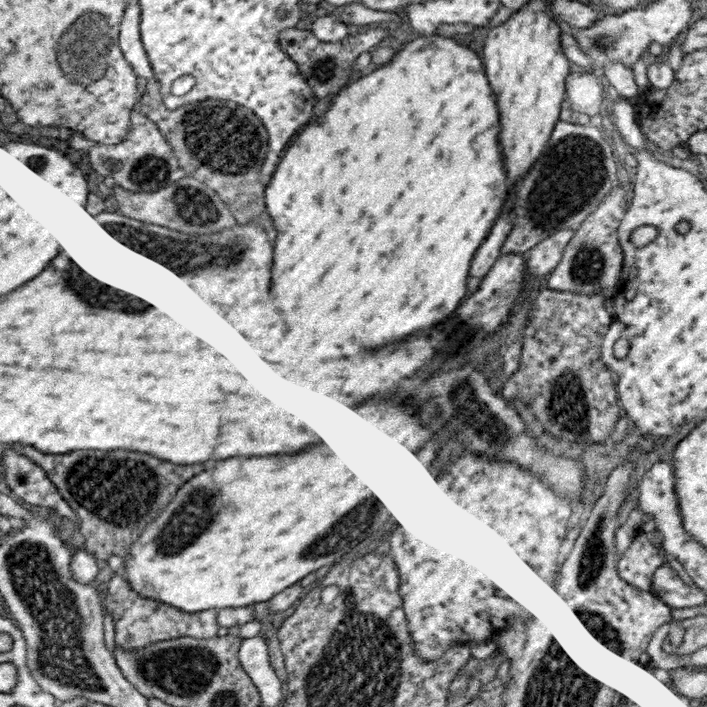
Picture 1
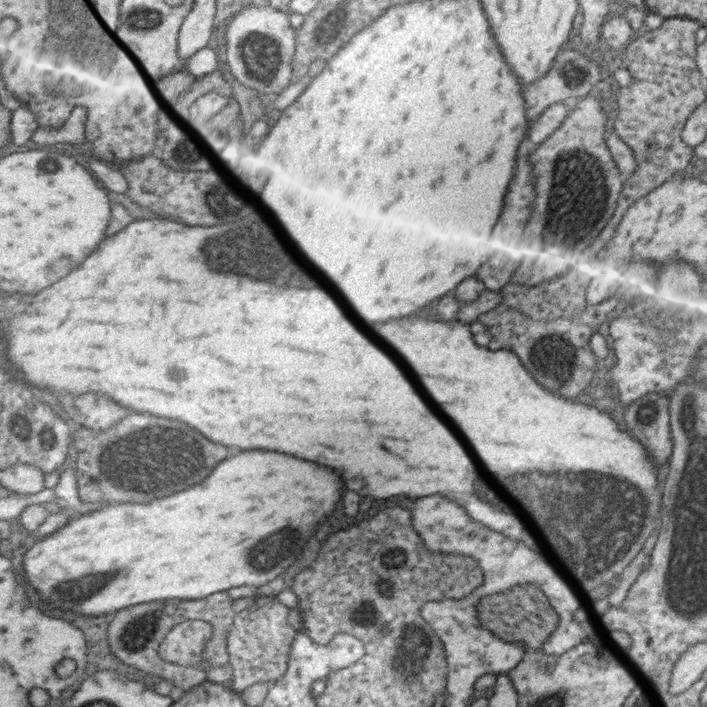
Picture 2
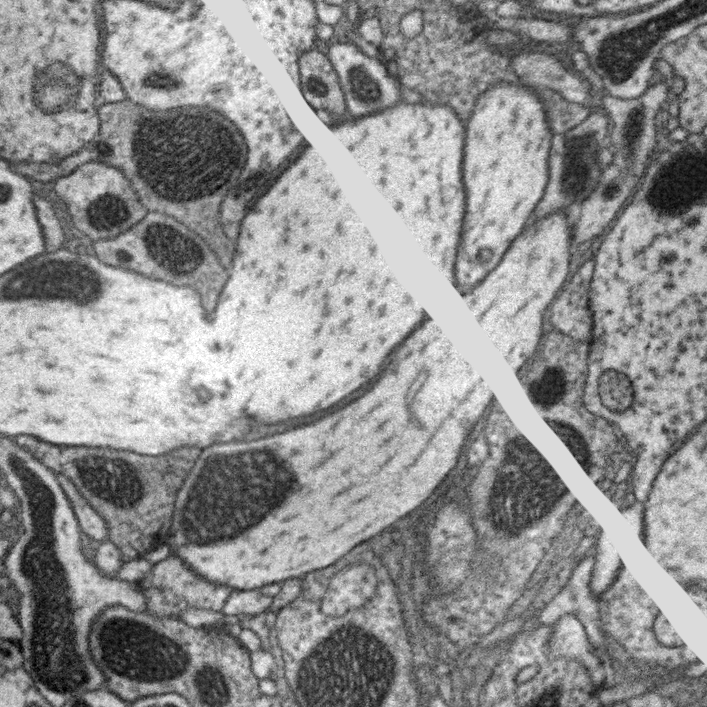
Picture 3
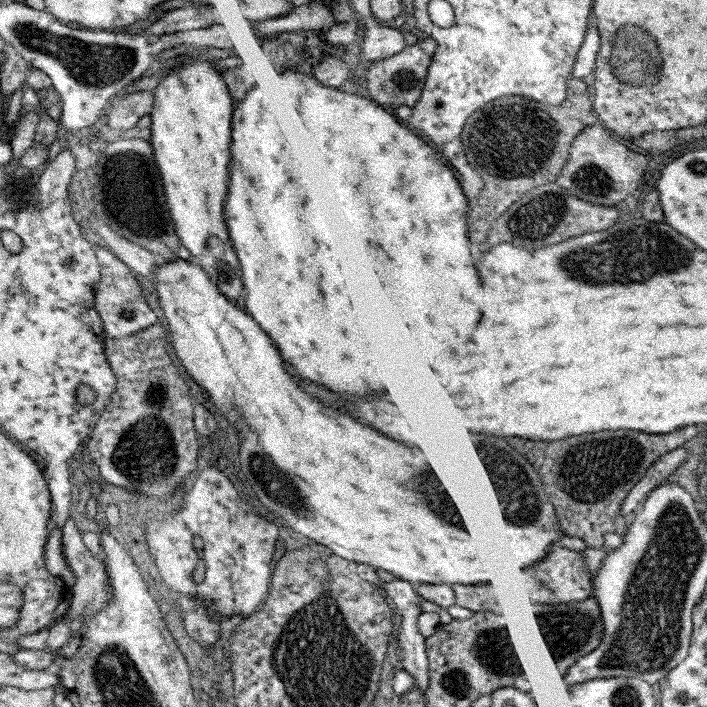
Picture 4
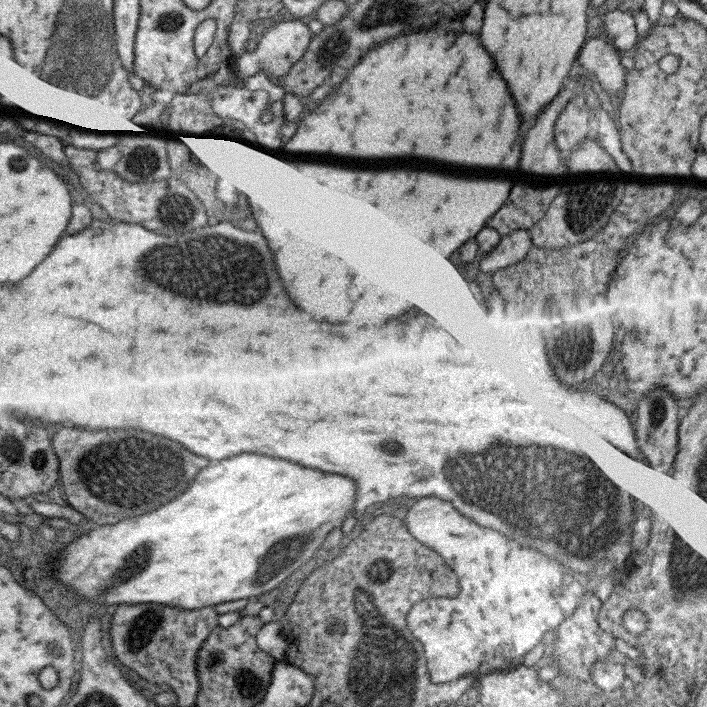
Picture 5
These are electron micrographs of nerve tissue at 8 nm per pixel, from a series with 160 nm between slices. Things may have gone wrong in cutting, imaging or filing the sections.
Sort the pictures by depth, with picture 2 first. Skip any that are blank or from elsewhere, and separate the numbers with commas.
2, 5, 1, 4, 3

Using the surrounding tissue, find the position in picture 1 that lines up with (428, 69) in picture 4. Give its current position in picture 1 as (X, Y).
(299, 65)

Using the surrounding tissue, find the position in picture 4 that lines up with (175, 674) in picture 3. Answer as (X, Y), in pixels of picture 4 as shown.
(504, 666)

